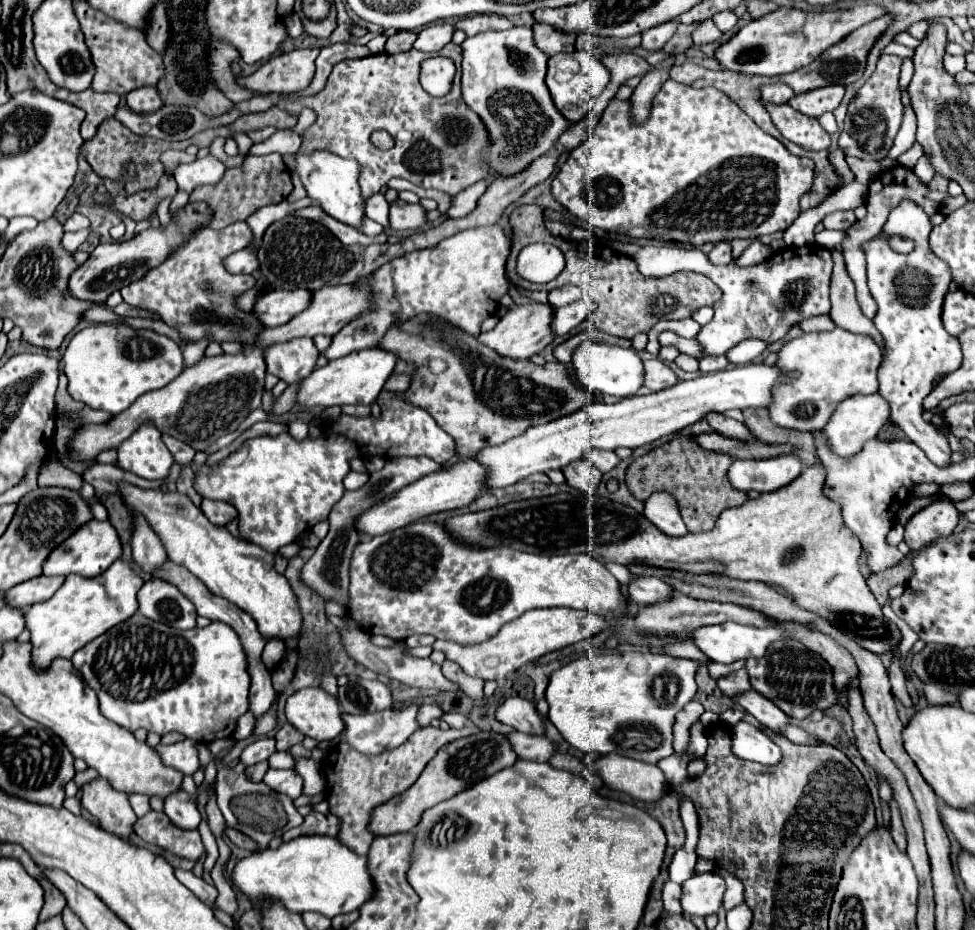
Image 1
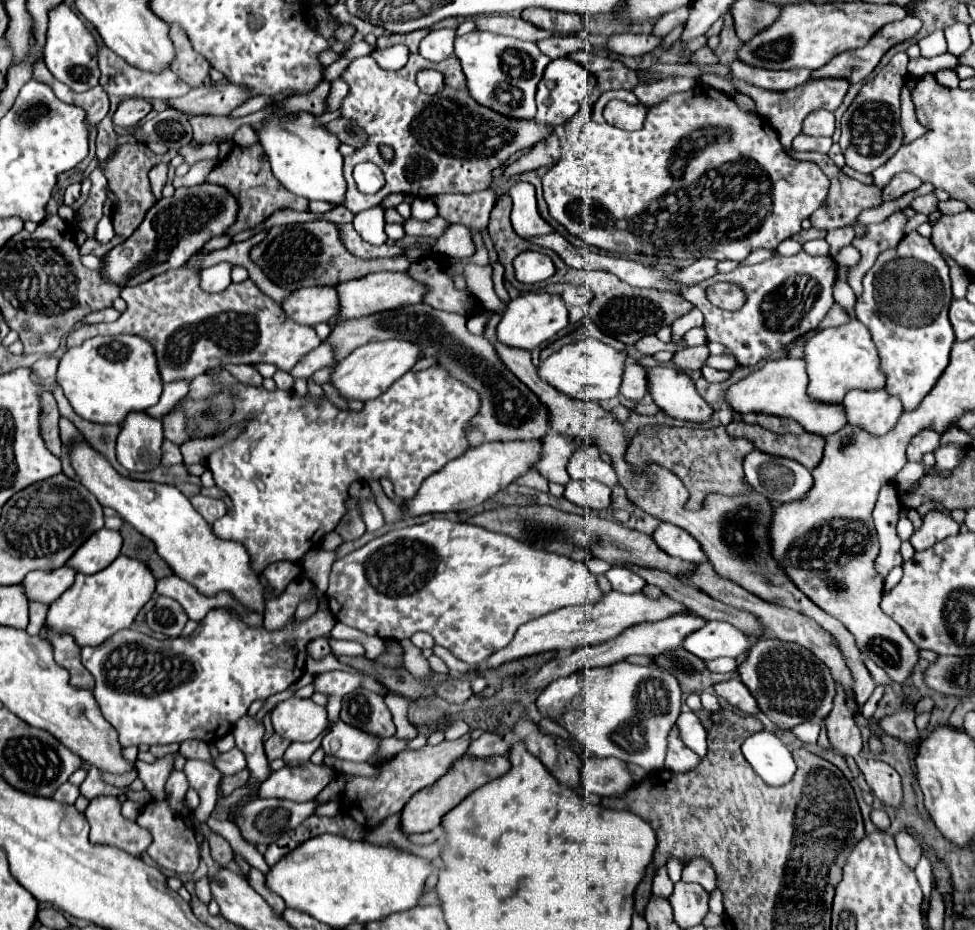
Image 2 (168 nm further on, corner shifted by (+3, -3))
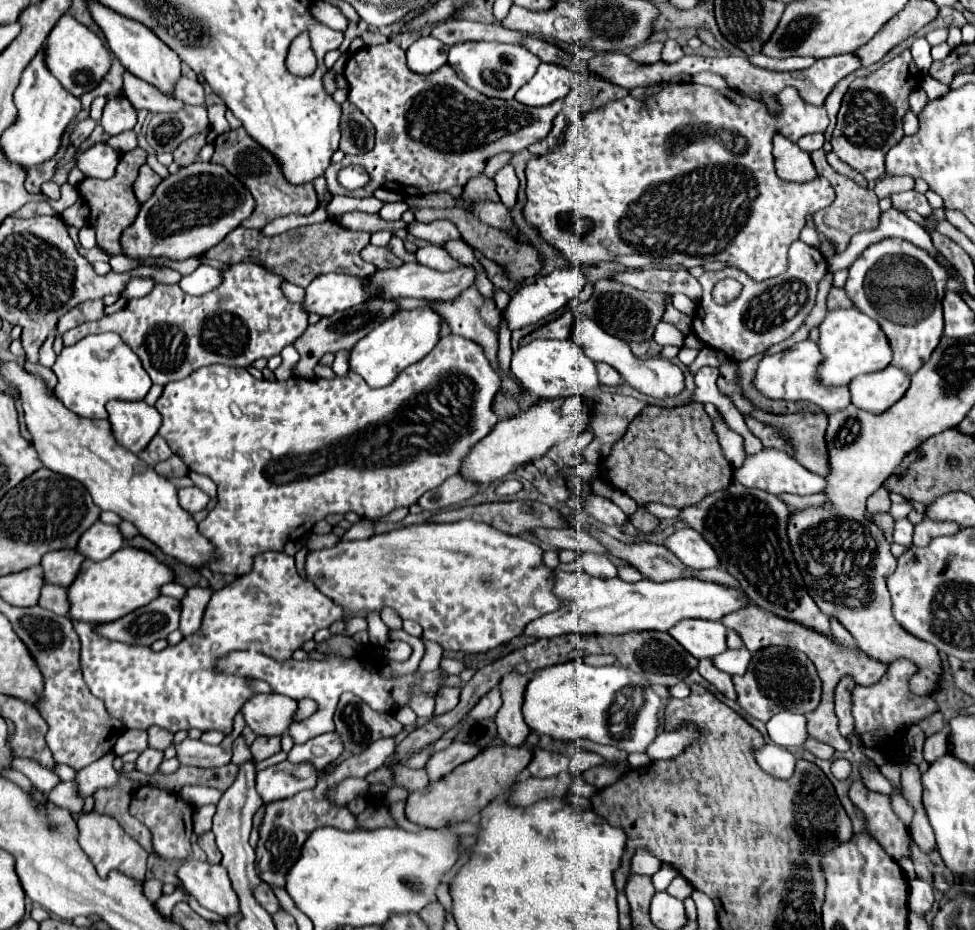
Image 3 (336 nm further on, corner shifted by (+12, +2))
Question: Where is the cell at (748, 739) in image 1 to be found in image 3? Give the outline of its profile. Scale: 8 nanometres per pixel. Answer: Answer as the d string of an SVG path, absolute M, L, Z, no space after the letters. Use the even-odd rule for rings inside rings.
M766 744L760 750L756 750L756 762L764 772L780 780L792 778L796 768L796 756L790 750L780 748L776 744Z

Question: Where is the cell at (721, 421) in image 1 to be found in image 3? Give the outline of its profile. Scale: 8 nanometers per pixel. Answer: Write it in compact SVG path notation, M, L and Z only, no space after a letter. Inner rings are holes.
M580 314L576 318L570 338L572 338L574 344L578 344L580 348L584 348L584 352L586 352L588 358L592 358L594 362L608 362L612 368L616 368L620 372L620 376L630 386L634 386L642 394L648 394L648 396L654 396L654 398L670 398L670 396L676 396L676 394L680 394L684 390L684 374L682 374L682 370L676 364L672 364L666 358L648 358L648 360L636 358L632 354L630 346L628 346L628 342L618 340L618 338L606 334L586 314Z

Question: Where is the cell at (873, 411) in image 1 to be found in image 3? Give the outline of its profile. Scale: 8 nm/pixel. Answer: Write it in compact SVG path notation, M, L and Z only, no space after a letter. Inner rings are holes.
M888 366L876 374L858 376L848 386L854 406L880 414L904 396L910 388L910 376L904 376L896 366Z

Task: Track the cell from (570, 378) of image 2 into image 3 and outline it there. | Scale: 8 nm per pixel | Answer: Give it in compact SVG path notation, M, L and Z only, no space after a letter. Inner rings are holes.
M532 340L530 344L520 346L512 354L510 372L532 398L540 400L586 396L586 390L598 388L594 362L584 354L582 348L572 344L572 340Z

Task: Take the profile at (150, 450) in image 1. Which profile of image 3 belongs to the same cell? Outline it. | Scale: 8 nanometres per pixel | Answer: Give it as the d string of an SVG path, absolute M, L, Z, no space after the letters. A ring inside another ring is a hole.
M110 400L106 404L108 420L112 424L112 434L134 454L140 454L142 448L148 446L148 442L156 436L162 416L154 406L148 406L144 400L140 402L120 402Z

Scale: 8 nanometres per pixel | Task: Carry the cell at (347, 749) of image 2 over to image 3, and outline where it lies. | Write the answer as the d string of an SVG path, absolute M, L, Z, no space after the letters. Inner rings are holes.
M336 732L314 736L312 740L304 744L294 744L294 748L288 752L288 760L302 764L310 762L316 766L316 770L324 770L332 760L336 760L342 754L342 740Z

